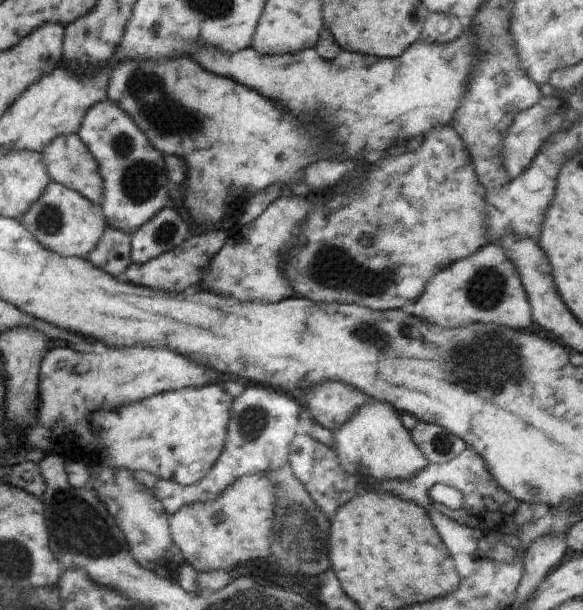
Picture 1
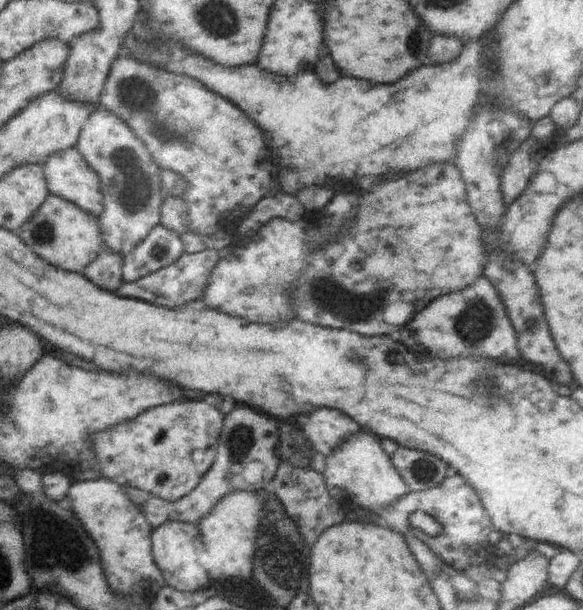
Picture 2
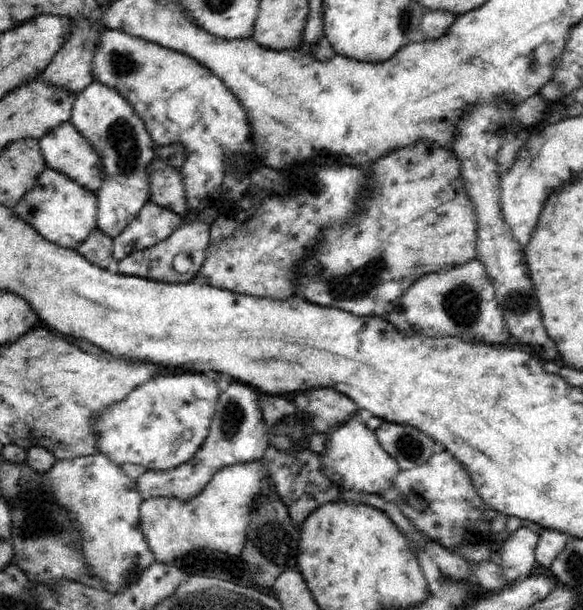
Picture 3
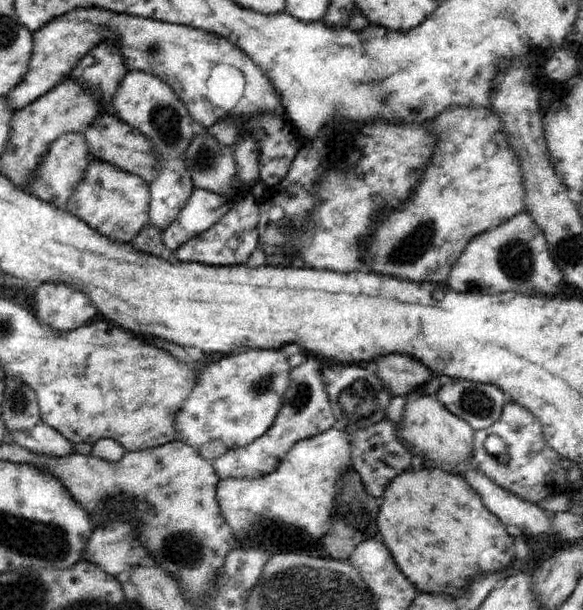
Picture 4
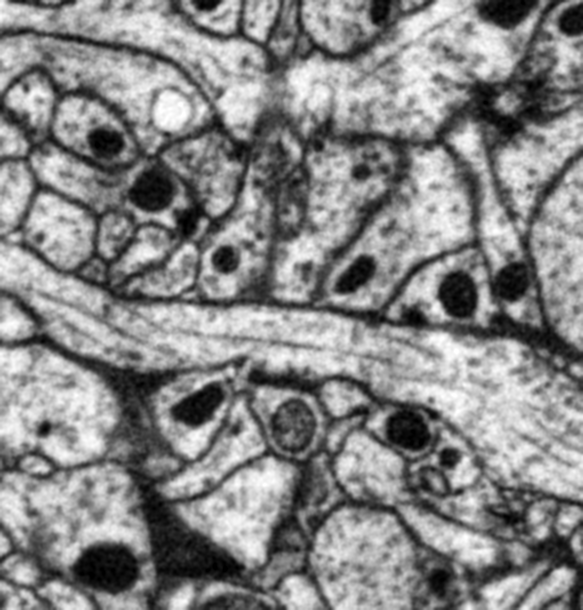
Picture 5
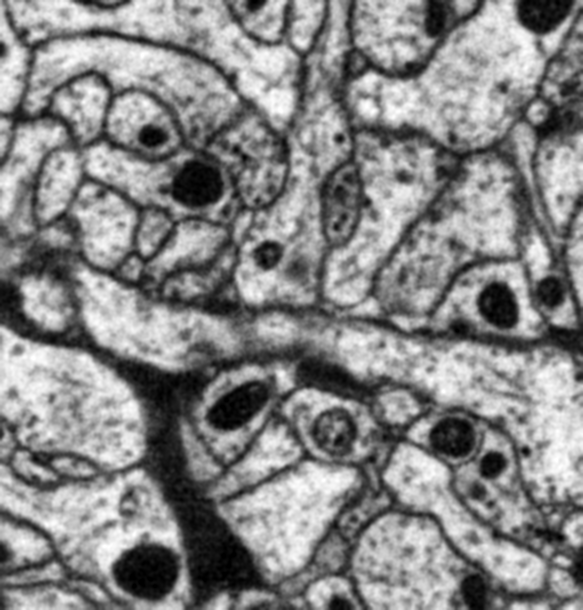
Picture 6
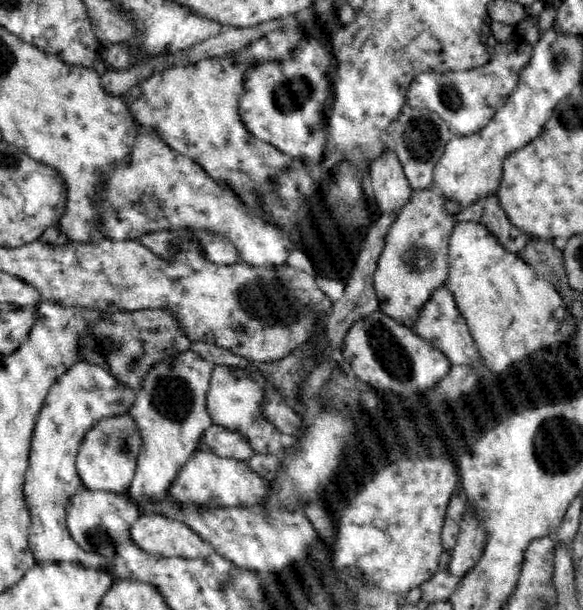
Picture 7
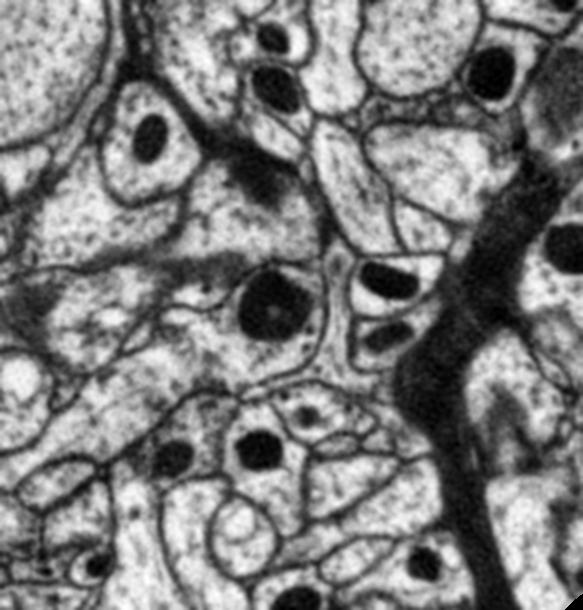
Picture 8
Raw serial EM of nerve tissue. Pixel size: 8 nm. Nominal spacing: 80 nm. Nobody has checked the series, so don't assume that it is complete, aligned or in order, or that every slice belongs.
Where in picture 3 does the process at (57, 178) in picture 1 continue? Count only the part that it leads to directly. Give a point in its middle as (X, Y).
(66, 150)

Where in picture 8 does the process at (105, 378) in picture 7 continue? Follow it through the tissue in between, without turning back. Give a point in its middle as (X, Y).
(186, 511)

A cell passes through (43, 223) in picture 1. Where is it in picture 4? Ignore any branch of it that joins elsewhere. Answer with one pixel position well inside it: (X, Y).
(116, 203)

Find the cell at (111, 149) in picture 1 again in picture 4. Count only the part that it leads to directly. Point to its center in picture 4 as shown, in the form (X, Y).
(146, 101)

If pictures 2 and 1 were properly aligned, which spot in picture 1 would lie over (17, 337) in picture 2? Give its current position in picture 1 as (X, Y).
(32, 326)

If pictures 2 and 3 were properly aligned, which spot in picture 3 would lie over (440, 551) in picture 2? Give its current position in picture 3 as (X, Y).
(425, 529)

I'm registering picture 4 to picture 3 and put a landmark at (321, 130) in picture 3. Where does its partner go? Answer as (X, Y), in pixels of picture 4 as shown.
(358, 98)

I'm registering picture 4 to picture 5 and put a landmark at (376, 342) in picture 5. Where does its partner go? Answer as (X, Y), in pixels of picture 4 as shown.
(444, 315)

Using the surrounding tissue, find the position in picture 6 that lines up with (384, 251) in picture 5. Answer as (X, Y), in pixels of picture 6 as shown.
(421, 256)

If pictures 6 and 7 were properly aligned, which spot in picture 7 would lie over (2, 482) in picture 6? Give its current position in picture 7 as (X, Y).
(472, 592)

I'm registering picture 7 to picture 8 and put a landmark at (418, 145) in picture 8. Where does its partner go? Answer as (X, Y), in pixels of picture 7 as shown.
(498, 260)

